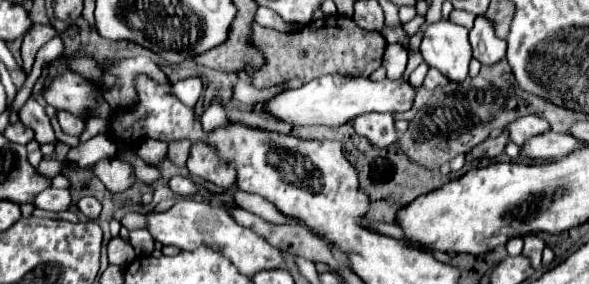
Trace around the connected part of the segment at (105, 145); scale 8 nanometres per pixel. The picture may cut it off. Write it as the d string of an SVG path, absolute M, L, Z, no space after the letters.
M97 134L91 140L71 148L67 154L67 162L77 166L89 166L105 158L113 158L117 154L117 146L109 134Z

